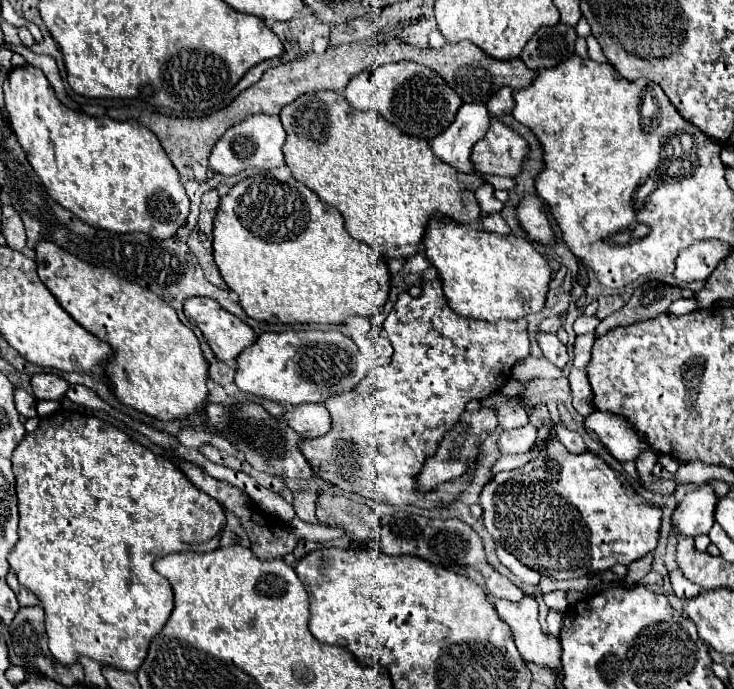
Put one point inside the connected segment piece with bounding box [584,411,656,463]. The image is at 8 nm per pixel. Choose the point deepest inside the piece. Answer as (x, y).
(615, 434)

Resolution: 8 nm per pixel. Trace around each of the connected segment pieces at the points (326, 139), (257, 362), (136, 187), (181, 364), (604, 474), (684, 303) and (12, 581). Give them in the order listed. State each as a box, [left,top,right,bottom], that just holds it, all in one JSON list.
[[280,93,486,257],[236,331,360,407],[4,65,190,239],[36,241,208,421],[480,439,662,579],[670,297,702,315],[8,571,40,607]]

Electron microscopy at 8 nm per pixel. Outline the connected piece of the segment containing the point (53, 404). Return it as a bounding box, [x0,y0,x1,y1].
[36,401,61,418]

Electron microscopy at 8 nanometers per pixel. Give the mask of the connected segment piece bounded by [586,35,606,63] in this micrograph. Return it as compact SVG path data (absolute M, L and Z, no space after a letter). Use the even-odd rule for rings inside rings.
M590 35L590 37L586 39L586 43L588 43L588 55L590 55L590 59L594 59L594 61L598 61L598 63L604 63L606 57L604 57L604 53L602 53L598 41Z

